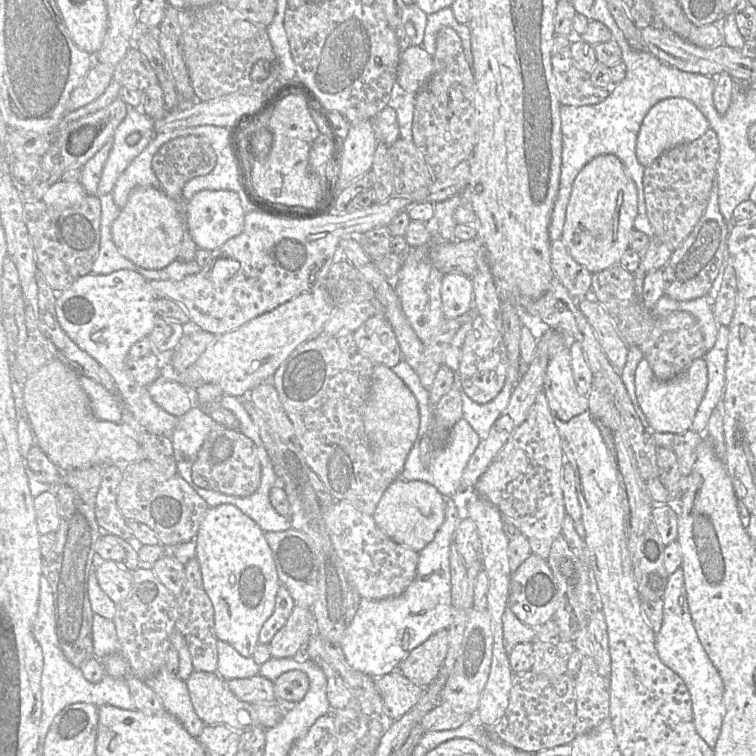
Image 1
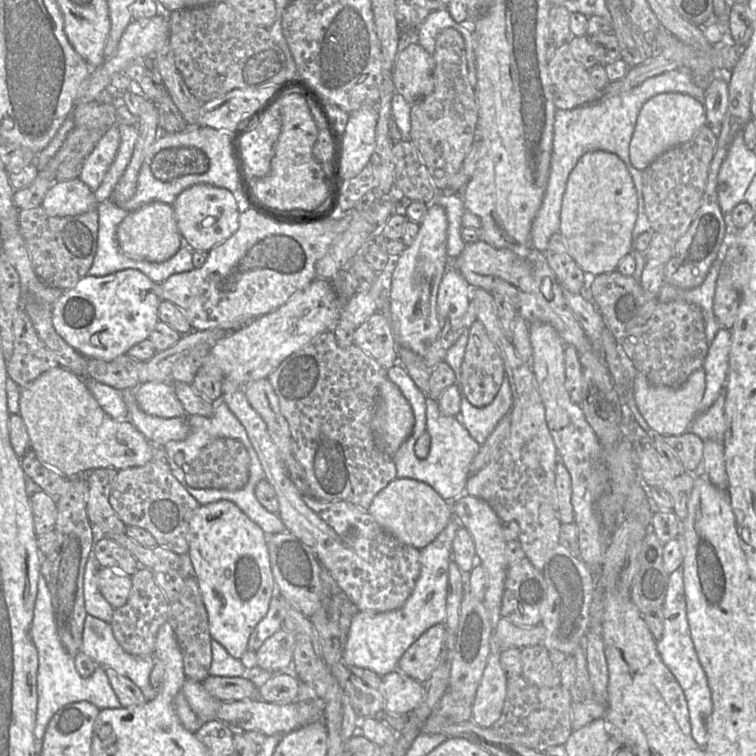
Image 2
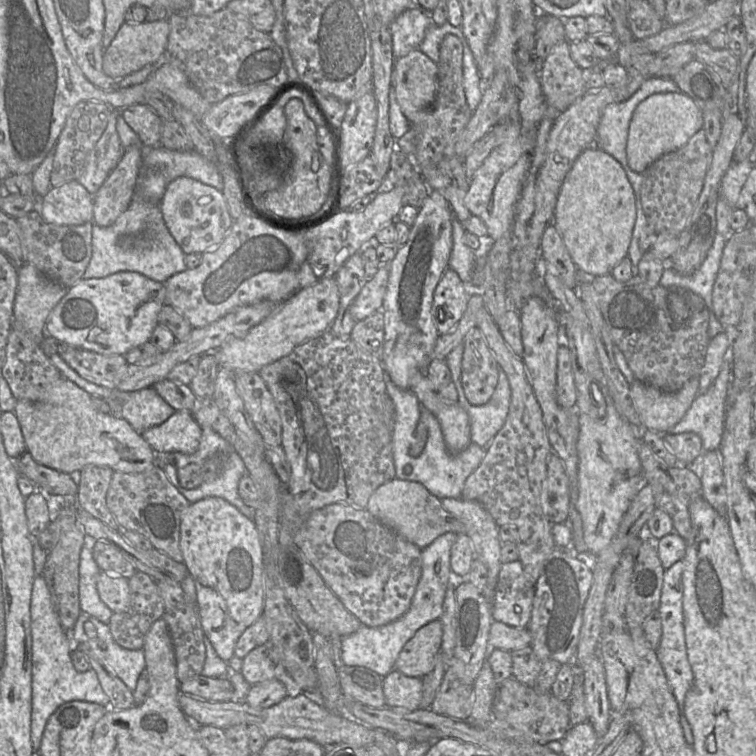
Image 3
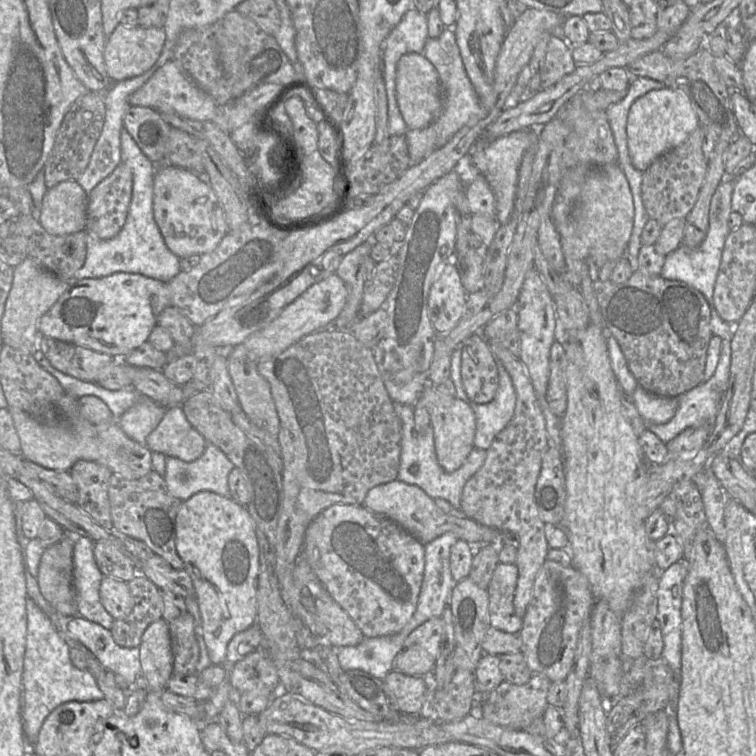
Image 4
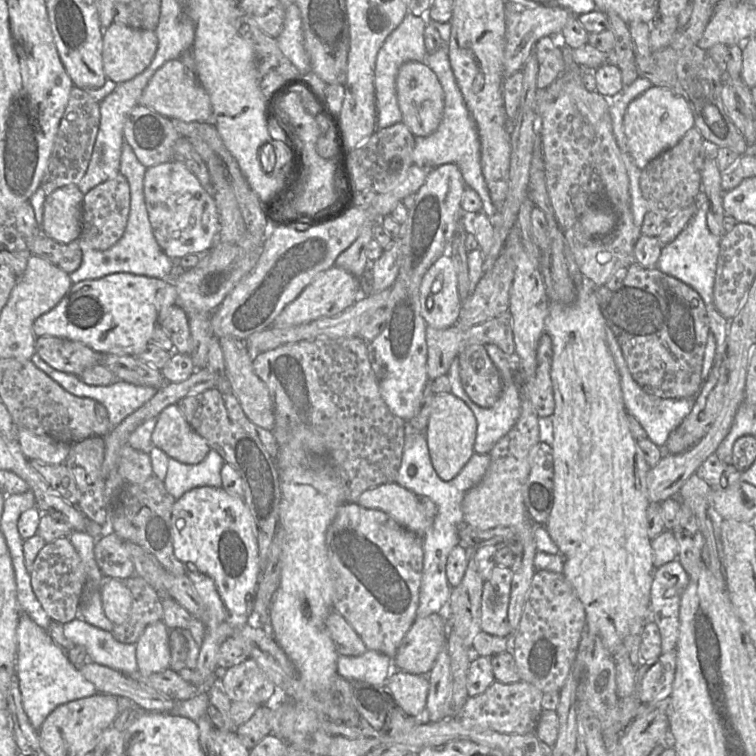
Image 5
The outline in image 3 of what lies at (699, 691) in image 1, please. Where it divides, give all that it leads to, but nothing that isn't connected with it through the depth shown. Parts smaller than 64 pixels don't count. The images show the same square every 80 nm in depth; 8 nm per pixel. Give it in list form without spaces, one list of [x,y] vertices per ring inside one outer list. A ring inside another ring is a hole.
[[[679,560],[670,568],[665,570],[662,594],[658,612],[661,616],[662,636],[660,644],[657,648],[658,659],[664,669],[669,686],[678,702],[681,718],[680,723],[683,728],[685,740],[688,744],[693,744],[692,730],[682,715],[684,700],[687,692],[691,688],[694,680],[693,671],[687,656],[685,629],[684,629],[684,614],[683,614],[683,587],[682,575],[684,572],[684,560]]]

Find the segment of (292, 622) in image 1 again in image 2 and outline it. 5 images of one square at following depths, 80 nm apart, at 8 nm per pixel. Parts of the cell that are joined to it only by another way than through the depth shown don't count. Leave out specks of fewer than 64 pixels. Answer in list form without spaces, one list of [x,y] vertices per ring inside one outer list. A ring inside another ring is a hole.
[[[280,629],[256,651],[257,666],[274,673],[292,666],[294,647],[293,635]]]

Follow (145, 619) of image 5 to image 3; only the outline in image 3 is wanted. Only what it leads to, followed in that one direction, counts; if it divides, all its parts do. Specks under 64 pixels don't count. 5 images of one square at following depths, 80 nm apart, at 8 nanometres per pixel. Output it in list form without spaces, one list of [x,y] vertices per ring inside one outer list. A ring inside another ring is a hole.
[[[136,572],[128,579],[130,589],[130,603],[126,611],[113,613],[110,619],[109,628],[114,641],[122,648],[129,650],[143,649],[145,637],[158,619],[165,613],[165,606],[161,598],[156,582],[143,572]]]

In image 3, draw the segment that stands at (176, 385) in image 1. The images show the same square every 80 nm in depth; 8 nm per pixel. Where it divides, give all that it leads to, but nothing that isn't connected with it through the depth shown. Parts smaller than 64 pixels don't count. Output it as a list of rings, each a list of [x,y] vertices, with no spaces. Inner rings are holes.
[[[153,387],[119,393],[116,398],[122,402],[119,416],[139,433],[162,424],[176,411]]]

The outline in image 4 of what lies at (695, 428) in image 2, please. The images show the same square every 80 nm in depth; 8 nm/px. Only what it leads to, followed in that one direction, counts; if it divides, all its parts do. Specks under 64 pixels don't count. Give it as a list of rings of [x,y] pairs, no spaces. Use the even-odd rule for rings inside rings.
[[[730,340],[724,341],[723,355],[718,365],[716,374],[708,382],[701,382],[698,386],[678,396],[679,406],[673,418],[664,424],[652,424],[646,422],[646,428],[657,435],[665,444],[687,428],[709,426],[711,427],[720,409],[723,396],[727,390],[731,364]]]

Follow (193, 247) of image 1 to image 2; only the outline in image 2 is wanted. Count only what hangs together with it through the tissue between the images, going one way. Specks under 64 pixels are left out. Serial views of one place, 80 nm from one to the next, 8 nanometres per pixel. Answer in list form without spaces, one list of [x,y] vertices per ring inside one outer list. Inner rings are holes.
[[[181,147],[161,150],[153,159],[153,176],[163,182],[189,175],[203,174],[209,169],[209,159],[195,147]]]

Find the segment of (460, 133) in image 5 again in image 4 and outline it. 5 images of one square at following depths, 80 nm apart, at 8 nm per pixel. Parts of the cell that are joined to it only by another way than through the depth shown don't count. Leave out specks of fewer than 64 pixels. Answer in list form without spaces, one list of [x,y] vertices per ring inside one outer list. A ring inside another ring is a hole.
[[[445,27],[437,38],[427,38],[422,54],[433,64],[442,85],[443,108],[437,119],[423,129],[408,129],[406,137],[411,163],[418,163],[434,151],[444,146],[471,119],[481,119],[486,115],[478,96],[465,71],[453,27]],[[522,129],[490,142],[486,142],[481,137],[474,149],[465,155],[478,172],[485,177],[491,187],[495,195],[494,219],[500,224],[507,222],[514,210],[519,168],[523,154],[535,145],[537,145],[538,149],[538,129]]]

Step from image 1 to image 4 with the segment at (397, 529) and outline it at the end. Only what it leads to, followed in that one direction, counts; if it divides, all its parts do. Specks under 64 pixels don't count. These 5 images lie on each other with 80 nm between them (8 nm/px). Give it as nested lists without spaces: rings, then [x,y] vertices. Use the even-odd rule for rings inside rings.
[[[397,479],[371,488],[365,496],[363,505],[370,511],[382,515],[417,538],[423,545],[431,542],[444,533],[452,532],[458,539],[472,546],[497,545],[500,531],[483,526],[462,514],[451,515],[443,512],[433,498],[421,488]]]

